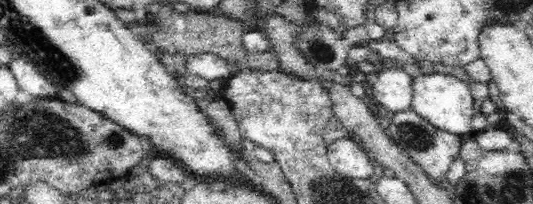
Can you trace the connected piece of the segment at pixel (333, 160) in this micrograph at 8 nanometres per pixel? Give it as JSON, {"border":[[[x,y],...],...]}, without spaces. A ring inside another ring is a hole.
{"border":[[[350,136],[337,139],[329,144],[327,157],[335,172],[341,175],[354,179],[365,179],[374,174],[367,151]]]}

